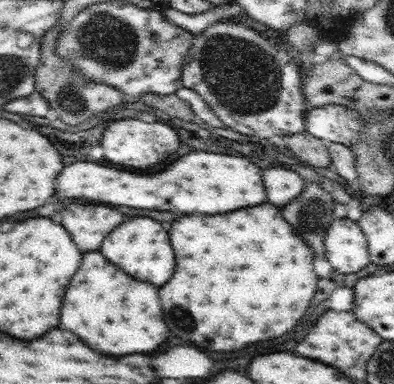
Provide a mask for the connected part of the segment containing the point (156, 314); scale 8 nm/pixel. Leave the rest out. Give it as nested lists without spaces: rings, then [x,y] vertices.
[[[99,251],[85,253],[77,275],[71,279],[65,291],[59,327],[73,331],[89,347],[107,355],[147,353],[167,341],[159,289],[121,273]]]

